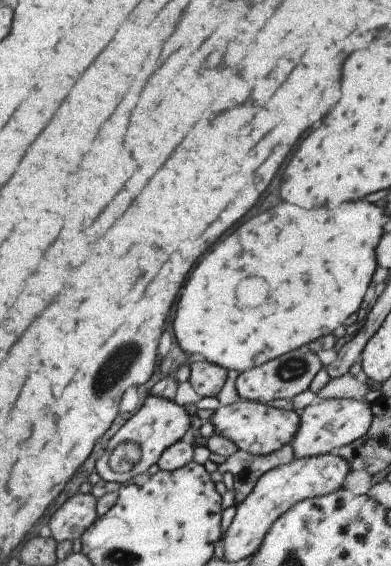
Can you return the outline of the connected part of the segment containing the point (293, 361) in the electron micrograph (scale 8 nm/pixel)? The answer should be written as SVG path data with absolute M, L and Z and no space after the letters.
M300 348L300 350L291 350L257 367L241 372L235 380L235 387L242 399L258 401L265 405L268 402L272 402L275 398L290 400L296 394L309 389L312 379L322 367L320 358L310 349Z

